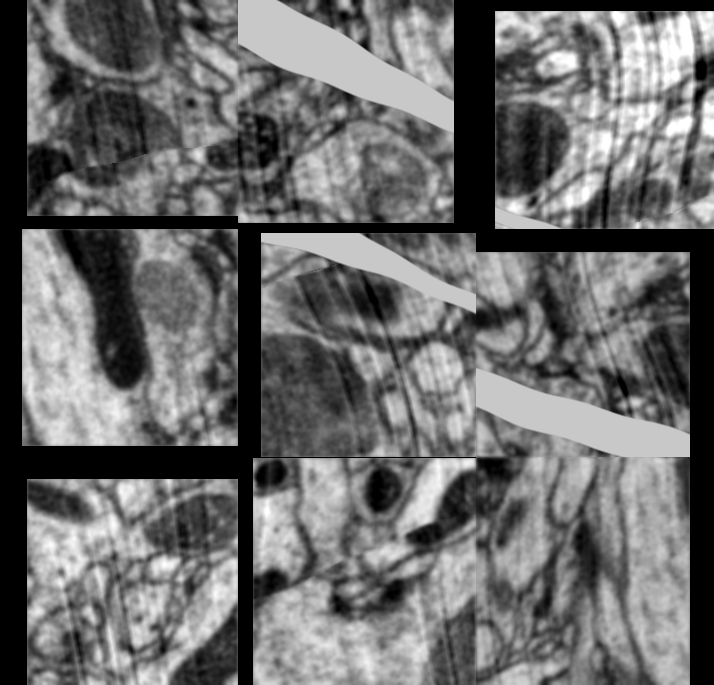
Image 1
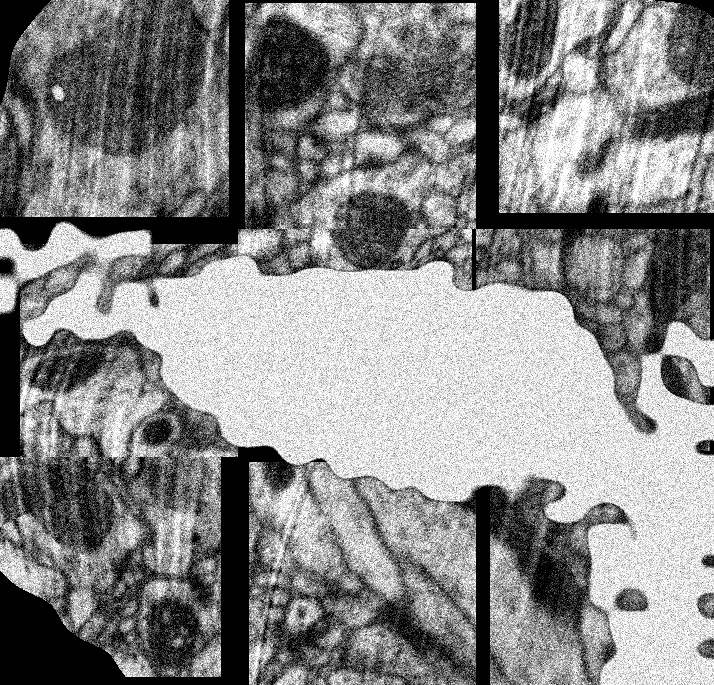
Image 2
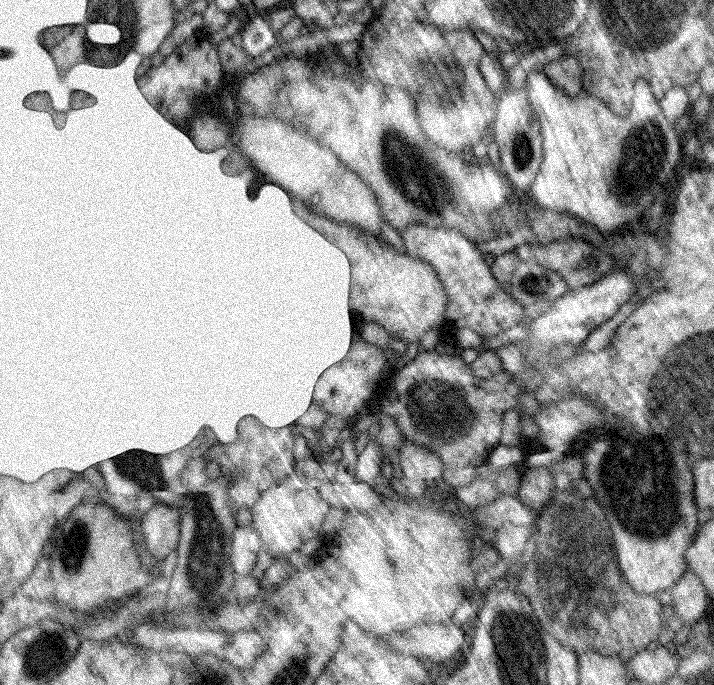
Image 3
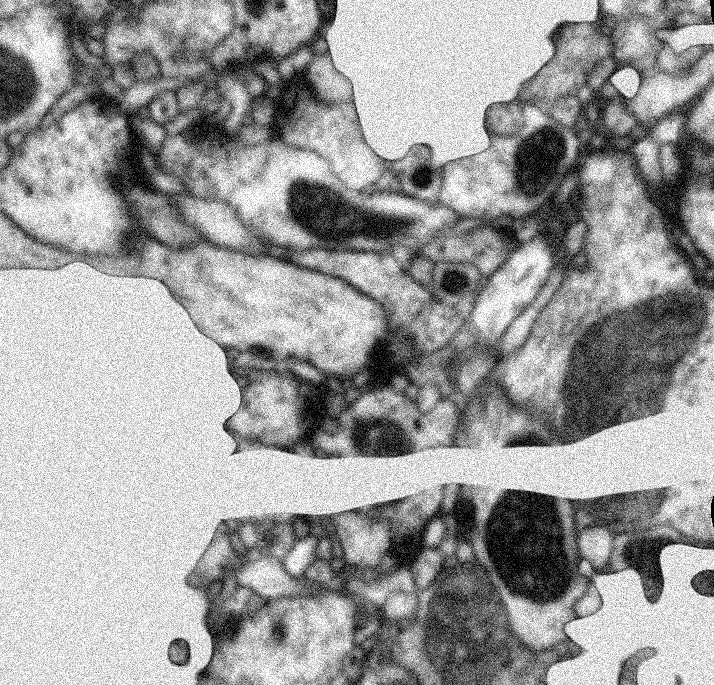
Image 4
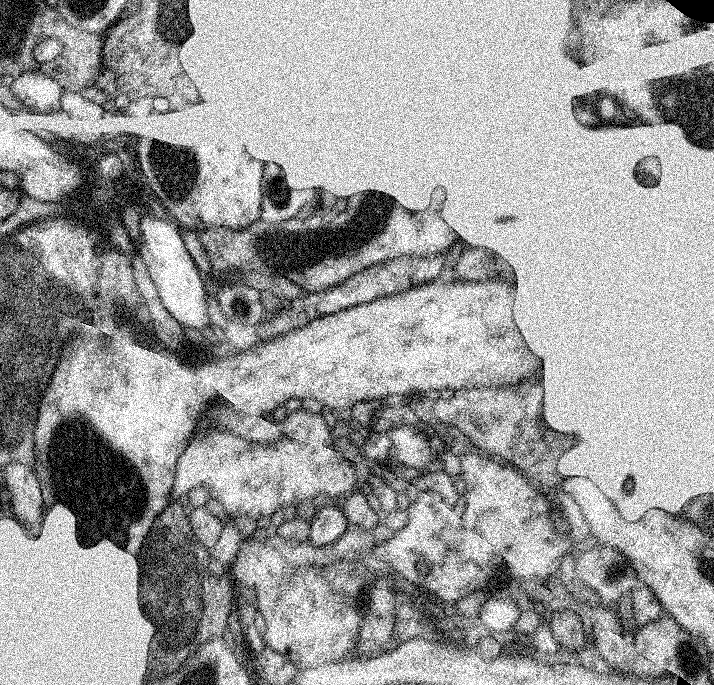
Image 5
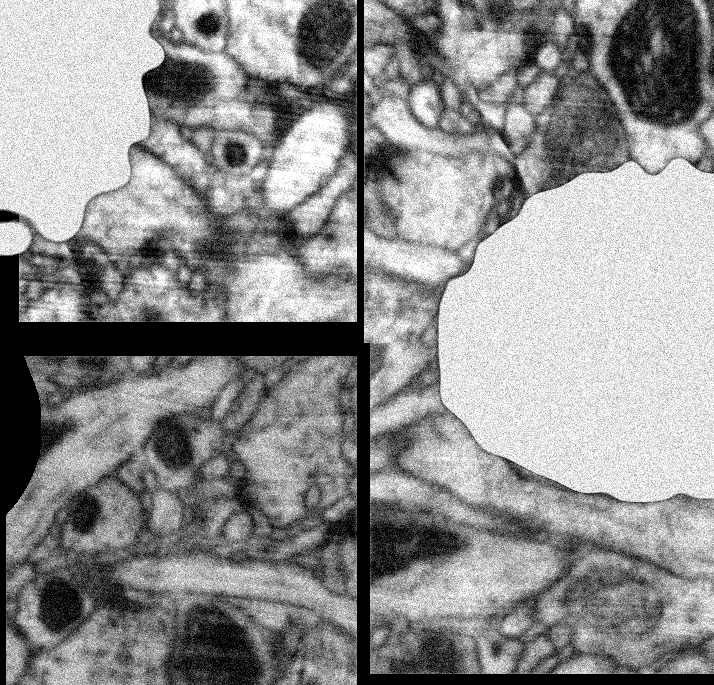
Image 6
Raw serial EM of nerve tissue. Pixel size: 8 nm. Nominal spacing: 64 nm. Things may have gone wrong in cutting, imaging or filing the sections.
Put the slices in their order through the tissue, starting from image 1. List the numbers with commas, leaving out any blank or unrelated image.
1, 2, 3, 4, 6, 5

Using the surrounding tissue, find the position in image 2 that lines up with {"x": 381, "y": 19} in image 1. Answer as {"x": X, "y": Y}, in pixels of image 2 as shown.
{"x": 305, "y": 572}

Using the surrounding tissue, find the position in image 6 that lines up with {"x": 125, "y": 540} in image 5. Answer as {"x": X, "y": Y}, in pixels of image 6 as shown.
{"x": 629, "y": 97}

